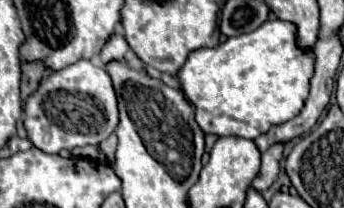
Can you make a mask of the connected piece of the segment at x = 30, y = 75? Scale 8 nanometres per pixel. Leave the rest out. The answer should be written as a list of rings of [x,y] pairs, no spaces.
[[[22,62],[22,84],[20,84],[22,100],[26,100],[36,90],[36,86],[42,82],[46,74],[48,72],[40,62]]]

